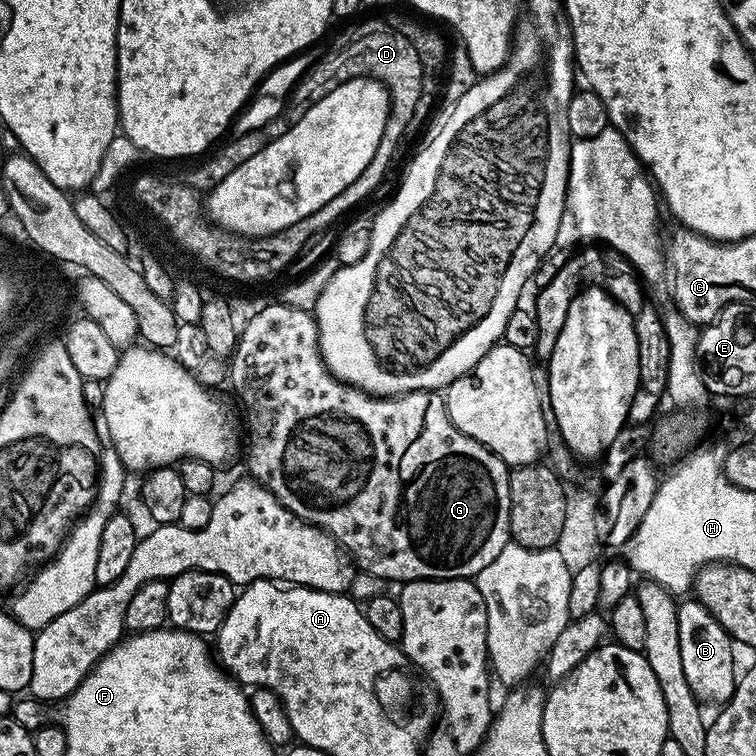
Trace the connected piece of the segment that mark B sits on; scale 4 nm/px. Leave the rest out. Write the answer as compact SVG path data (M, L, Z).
M689 598L678 607L678 646L682 646L682 667L686 673L686 682L690 682L690 690L696 699L705 705L727 704L734 694L738 679L736 660L732 657L734 641L728 631L695 598Z

